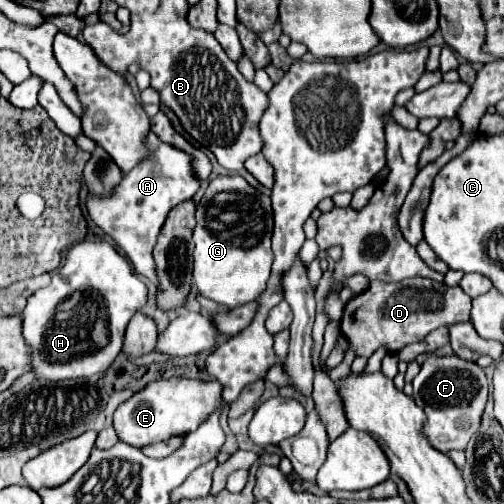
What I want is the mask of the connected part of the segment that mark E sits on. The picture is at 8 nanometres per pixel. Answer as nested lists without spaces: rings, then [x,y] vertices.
[[[172,377],[166,381],[148,383],[142,391],[134,393],[128,401],[124,401],[116,409],[114,429],[120,441],[134,447],[152,445],[176,435],[188,435],[220,405],[222,399],[220,393],[222,393],[222,385],[218,381]]]

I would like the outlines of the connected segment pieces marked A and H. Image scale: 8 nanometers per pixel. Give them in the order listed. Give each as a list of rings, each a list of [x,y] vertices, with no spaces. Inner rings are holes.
[[[154,133],[148,135],[146,143],[150,149],[148,159],[138,163],[130,173],[120,179],[120,185],[116,187],[112,197],[88,197],[86,209],[90,219],[124,249],[134,265],[134,271],[148,277],[158,287],[156,267],[152,259],[156,237],[170,209],[186,199],[192,199],[200,187],[200,181],[192,173],[190,155],[162,143]]]
[[[108,241],[72,245],[52,283],[36,291],[22,311],[24,339],[32,347],[30,369],[38,379],[50,381],[104,373],[122,349],[128,321],[144,303],[144,283]]]

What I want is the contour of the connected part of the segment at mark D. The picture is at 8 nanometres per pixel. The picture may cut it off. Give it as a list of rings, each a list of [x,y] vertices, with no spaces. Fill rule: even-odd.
[[[412,277],[398,283],[372,281],[364,293],[354,295],[346,303],[344,315],[340,319],[340,331],[354,355],[370,357],[378,347],[386,347],[388,353],[398,353],[404,345],[422,341],[430,331],[438,329],[440,325],[450,327],[470,319],[470,297],[460,287],[452,287],[446,293],[400,293],[432,289],[434,281],[424,277]]]

